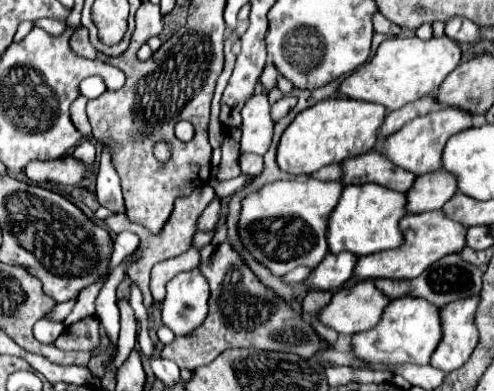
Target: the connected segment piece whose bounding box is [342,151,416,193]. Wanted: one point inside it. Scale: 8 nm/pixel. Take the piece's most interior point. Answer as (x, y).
(373, 167)

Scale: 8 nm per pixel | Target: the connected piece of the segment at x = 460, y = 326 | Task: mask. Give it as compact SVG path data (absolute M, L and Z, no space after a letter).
M462 299L462 303L450 303L450 307L442 309L442 343L438 351L434 351L430 365L450 373L462 367L472 355L478 333L474 327L474 311L478 307L478 299Z

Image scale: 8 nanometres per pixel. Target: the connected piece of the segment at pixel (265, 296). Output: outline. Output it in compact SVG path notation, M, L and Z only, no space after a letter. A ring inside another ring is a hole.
M228 239L216 247L208 263L200 265L200 271L210 283L210 313L198 331L176 337L172 343L164 345L158 353L162 359L170 359L178 367L196 369L200 365L210 365L220 353L234 347L296 353L304 359L314 359L324 349L324 341L302 313L294 311L282 297L268 289L232 249ZM234 275L238 275L238 279Z

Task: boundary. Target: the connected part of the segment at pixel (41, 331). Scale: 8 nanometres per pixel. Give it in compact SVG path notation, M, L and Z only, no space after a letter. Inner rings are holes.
M40 319L34 325L34 337L40 343L54 343L62 335L62 331L64 331L64 325L58 325L58 323L52 323L46 319Z

